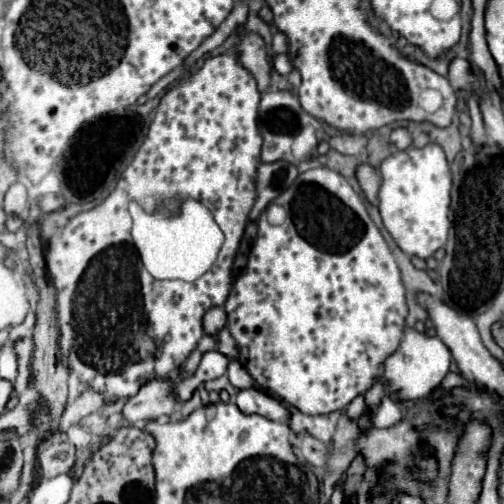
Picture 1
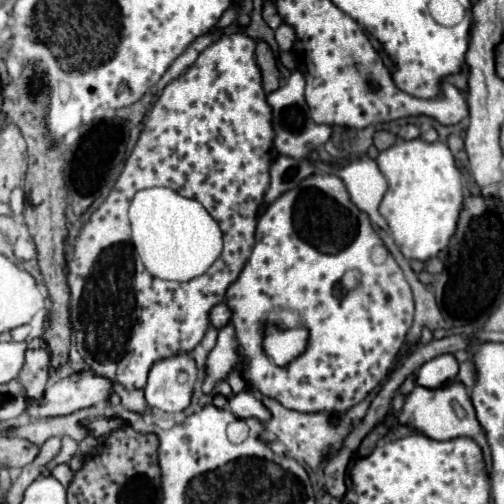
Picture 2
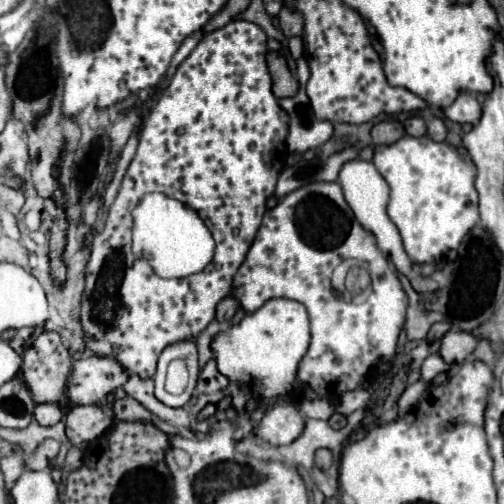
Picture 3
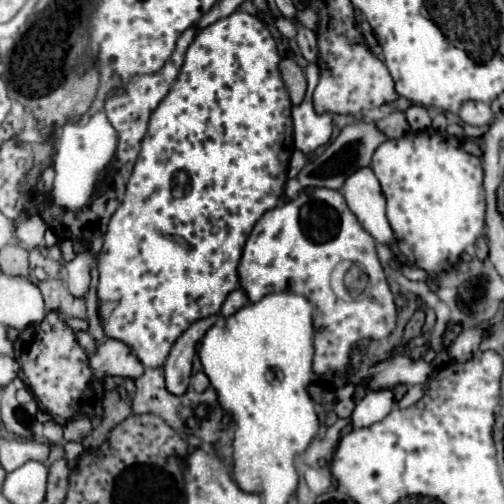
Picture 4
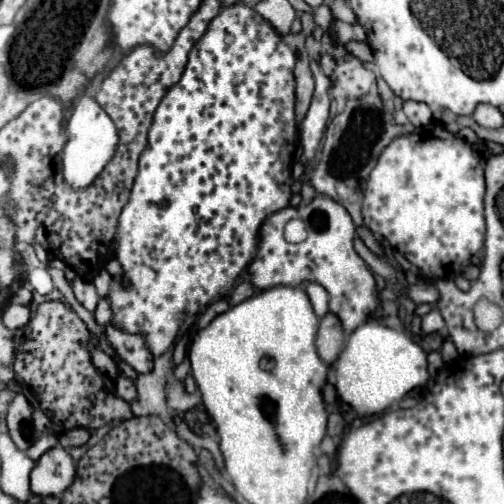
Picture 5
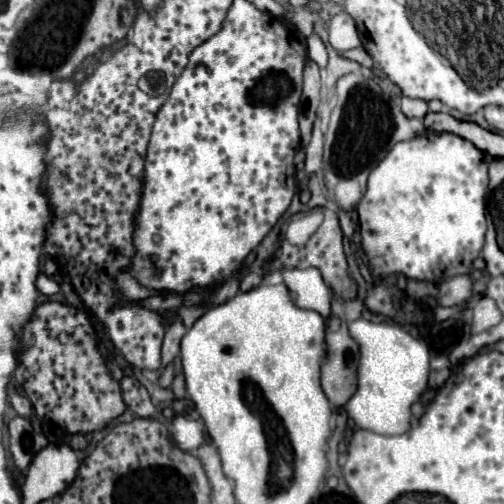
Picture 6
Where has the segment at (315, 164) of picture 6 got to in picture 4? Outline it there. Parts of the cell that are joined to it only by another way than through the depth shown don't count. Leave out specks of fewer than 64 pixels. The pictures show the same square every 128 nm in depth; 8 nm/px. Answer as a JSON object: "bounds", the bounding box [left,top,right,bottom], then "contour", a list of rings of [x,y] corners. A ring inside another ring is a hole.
{"bounds":[292,64,332,154],"contour":[[[308,64],[304,72],[306,72],[306,80],[308,80],[306,98],[302,100],[302,104],[292,106],[292,118],[294,118],[294,146],[298,150],[302,150],[304,154],[308,154],[330,140],[332,116],[316,114],[312,108],[312,92],[314,92],[316,80],[318,80],[316,64]]]}

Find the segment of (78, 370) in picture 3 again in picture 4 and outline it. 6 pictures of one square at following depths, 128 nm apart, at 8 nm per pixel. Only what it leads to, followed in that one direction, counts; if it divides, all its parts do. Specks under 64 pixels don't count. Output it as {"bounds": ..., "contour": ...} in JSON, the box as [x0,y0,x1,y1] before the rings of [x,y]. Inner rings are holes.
{"bounds":[88,338,144,380],"contour":[[[108,338],[96,348],[96,352],[88,358],[88,366],[92,370],[92,378],[96,380],[104,380],[106,376],[136,380],[144,372],[140,360],[136,360],[136,356],[130,356],[128,346],[112,338]]]}

